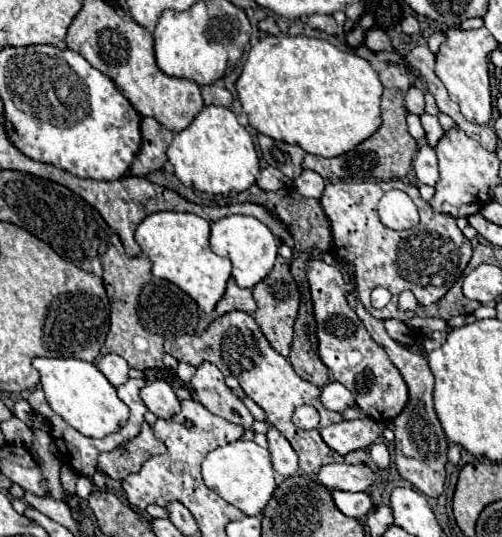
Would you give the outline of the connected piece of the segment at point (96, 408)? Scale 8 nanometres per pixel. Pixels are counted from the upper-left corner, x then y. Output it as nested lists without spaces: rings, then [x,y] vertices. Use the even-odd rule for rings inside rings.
[[[35,357],[33,367],[41,375],[41,385],[51,409],[85,437],[105,437],[127,423],[129,407],[117,397],[117,389],[93,363],[65,357]]]

